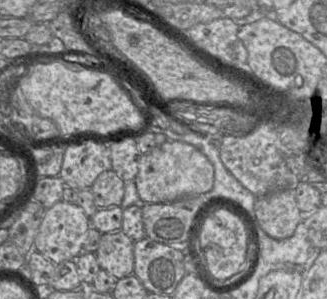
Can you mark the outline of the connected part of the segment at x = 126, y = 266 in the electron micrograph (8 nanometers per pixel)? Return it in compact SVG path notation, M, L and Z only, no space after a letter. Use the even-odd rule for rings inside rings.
M121 230L102 234L95 255L100 268L116 279L134 272L134 241Z

